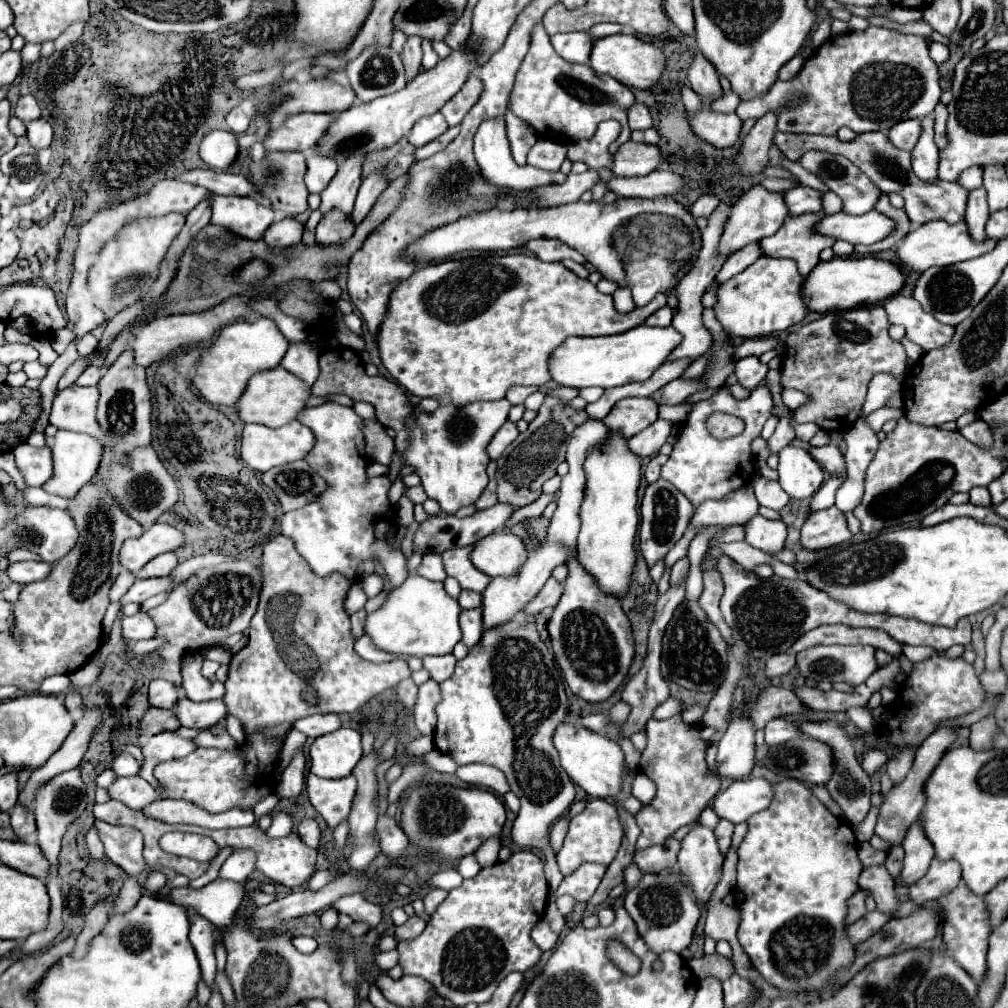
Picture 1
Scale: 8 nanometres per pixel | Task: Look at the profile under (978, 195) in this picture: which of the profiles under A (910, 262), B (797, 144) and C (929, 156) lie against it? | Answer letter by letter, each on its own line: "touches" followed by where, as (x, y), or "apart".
A: touches (971, 234)
B: touches (966, 205)
C: apart

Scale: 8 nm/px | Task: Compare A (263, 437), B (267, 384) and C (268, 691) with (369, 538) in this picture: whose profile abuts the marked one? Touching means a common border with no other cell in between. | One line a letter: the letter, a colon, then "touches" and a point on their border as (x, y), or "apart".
A: touches (311, 431)
B: touches (300, 411)
C: touches (309, 564)

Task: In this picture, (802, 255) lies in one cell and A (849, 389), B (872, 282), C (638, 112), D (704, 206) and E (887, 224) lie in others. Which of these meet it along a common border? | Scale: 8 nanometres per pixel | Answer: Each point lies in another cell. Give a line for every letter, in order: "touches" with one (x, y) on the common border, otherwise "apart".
A: apart
B: touches (812, 269)
C: apart
D: apart
E: touches (824, 233)

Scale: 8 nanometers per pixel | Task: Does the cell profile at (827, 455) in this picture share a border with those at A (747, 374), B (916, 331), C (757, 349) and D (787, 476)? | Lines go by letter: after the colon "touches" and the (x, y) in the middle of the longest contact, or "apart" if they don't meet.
A: apart
B: apart
C: apart
D: touches (815, 460)

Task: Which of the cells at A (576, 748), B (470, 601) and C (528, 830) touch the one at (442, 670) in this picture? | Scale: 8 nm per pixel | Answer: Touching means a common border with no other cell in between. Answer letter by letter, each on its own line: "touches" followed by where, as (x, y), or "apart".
A: apart
B: apart
C: touches (451, 674)

